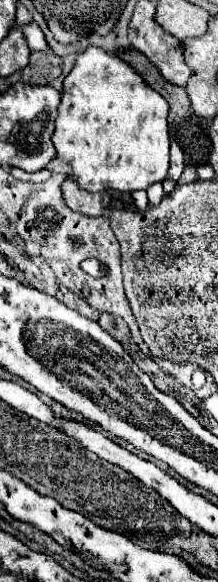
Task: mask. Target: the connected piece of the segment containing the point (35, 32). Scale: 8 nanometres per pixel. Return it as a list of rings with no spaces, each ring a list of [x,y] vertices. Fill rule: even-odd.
[[[35,22],[23,26],[21,30],[23,30],[25,40],[27,40],[27,44],[29,44],[31,50],[49,50],[49,44],[45,40],[45,34],[41,32],[41,28]]]

